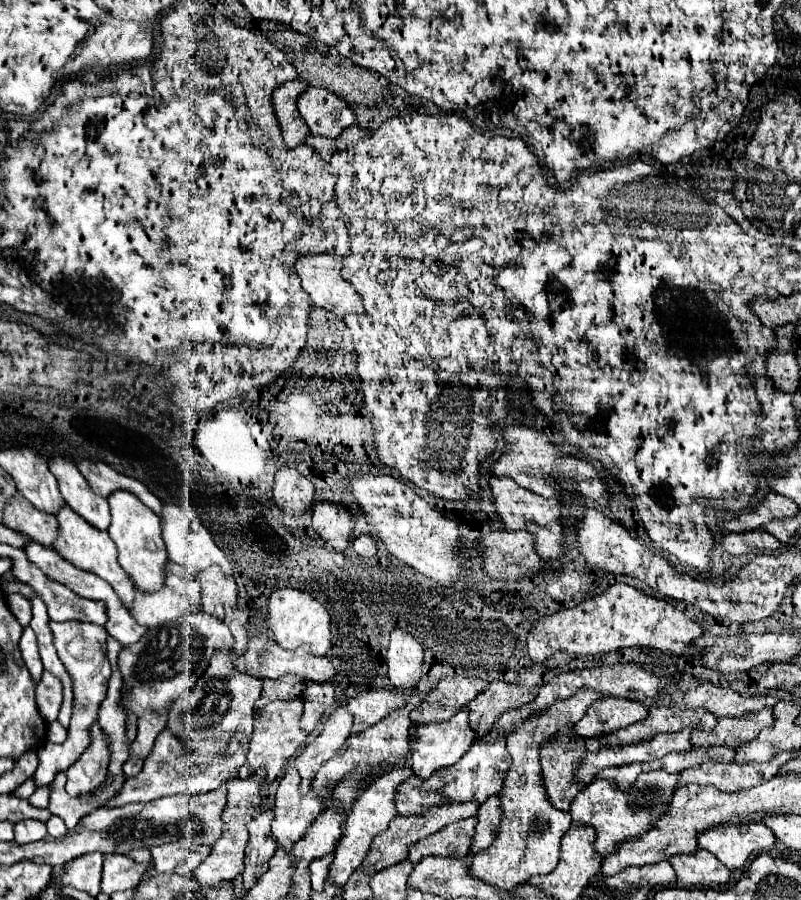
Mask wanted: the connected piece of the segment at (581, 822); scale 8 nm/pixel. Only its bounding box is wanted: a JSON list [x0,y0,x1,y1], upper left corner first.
[572,770,678,854]

